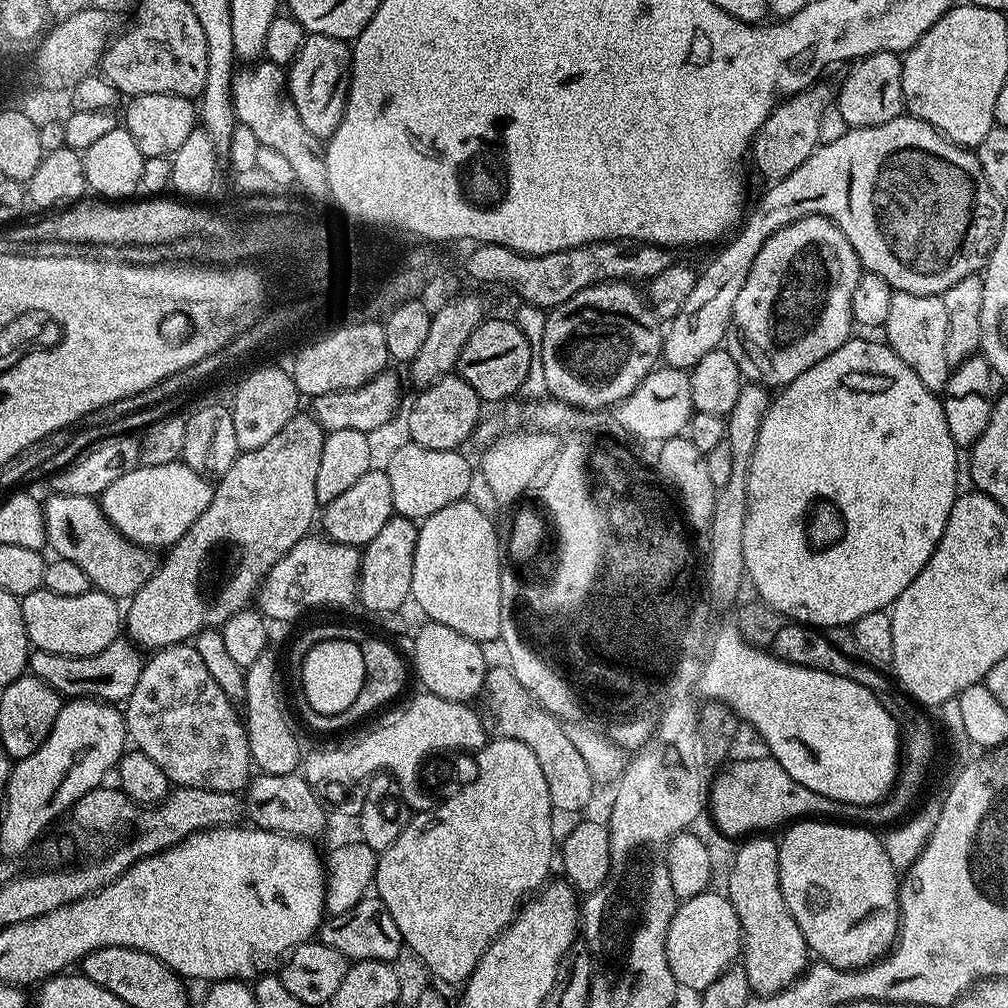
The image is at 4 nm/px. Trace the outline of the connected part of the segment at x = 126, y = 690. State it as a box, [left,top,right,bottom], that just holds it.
[28,638,145,702]

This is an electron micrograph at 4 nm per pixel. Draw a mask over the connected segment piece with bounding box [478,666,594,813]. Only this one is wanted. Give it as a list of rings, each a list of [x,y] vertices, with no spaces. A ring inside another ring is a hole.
[[[489,667],[478,697],[478,711],[489,737],[517,740],[530,746],[534,758],[538,758],[538,766],[542,766],[546,790],[550,790],[550,802],[557,813],[576,812],[591,802],[594,771],[586,762],[581,745],[572,741],[571,731],[553,723],[550,712],[530,695],[522,682],[518,682],[511,667]]]

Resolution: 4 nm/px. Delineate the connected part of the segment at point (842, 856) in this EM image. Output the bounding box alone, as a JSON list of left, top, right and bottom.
[778,818,900,968]

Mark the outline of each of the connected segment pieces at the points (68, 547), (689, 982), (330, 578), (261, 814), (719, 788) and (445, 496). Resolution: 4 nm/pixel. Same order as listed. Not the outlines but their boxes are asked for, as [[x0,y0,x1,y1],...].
[[43,494,157,598],[666,890,742,994],[258,534,361,621],[242,774,328,838],[710,758,802,838],[386,442,474,522]]

